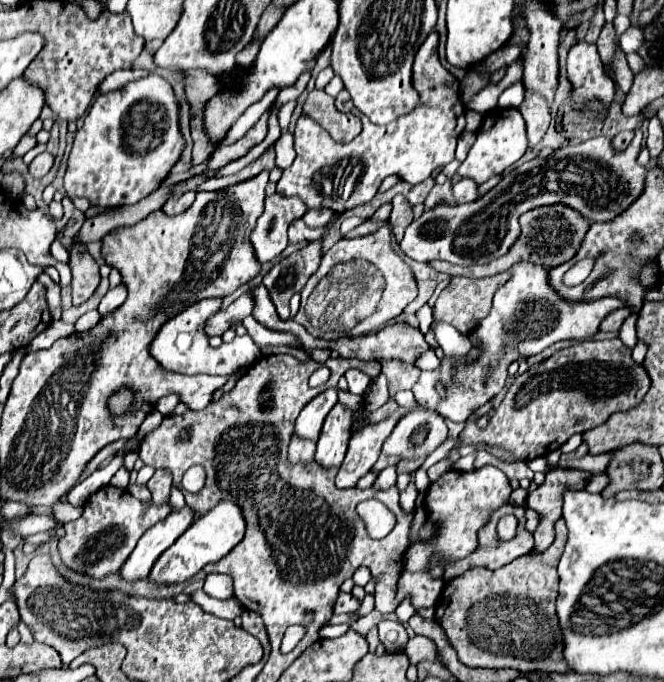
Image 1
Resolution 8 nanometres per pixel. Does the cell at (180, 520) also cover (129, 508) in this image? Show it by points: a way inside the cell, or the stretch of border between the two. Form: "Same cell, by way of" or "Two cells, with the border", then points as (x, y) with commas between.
Two cells, with the border (124, 563), (138, 545), (140, 538), (151, 527), (154, 527), (154, 524), (161, 522), (166, 516), (169, 516), (171, 511)

